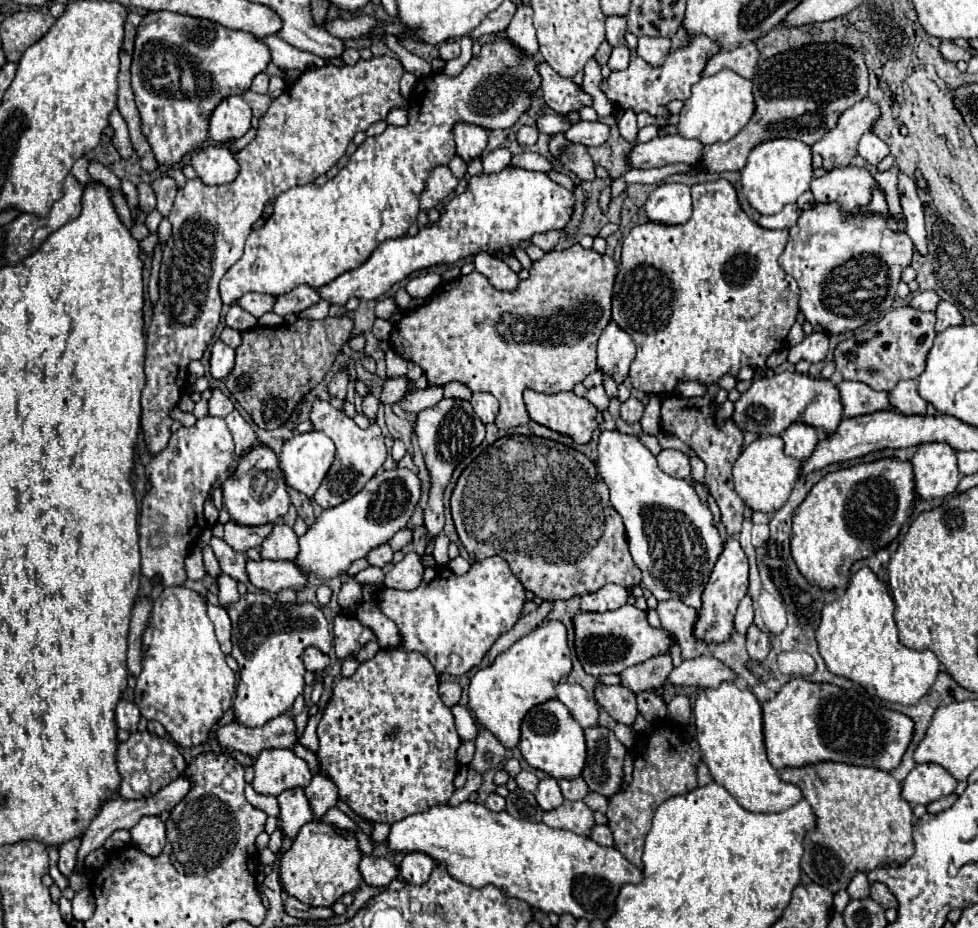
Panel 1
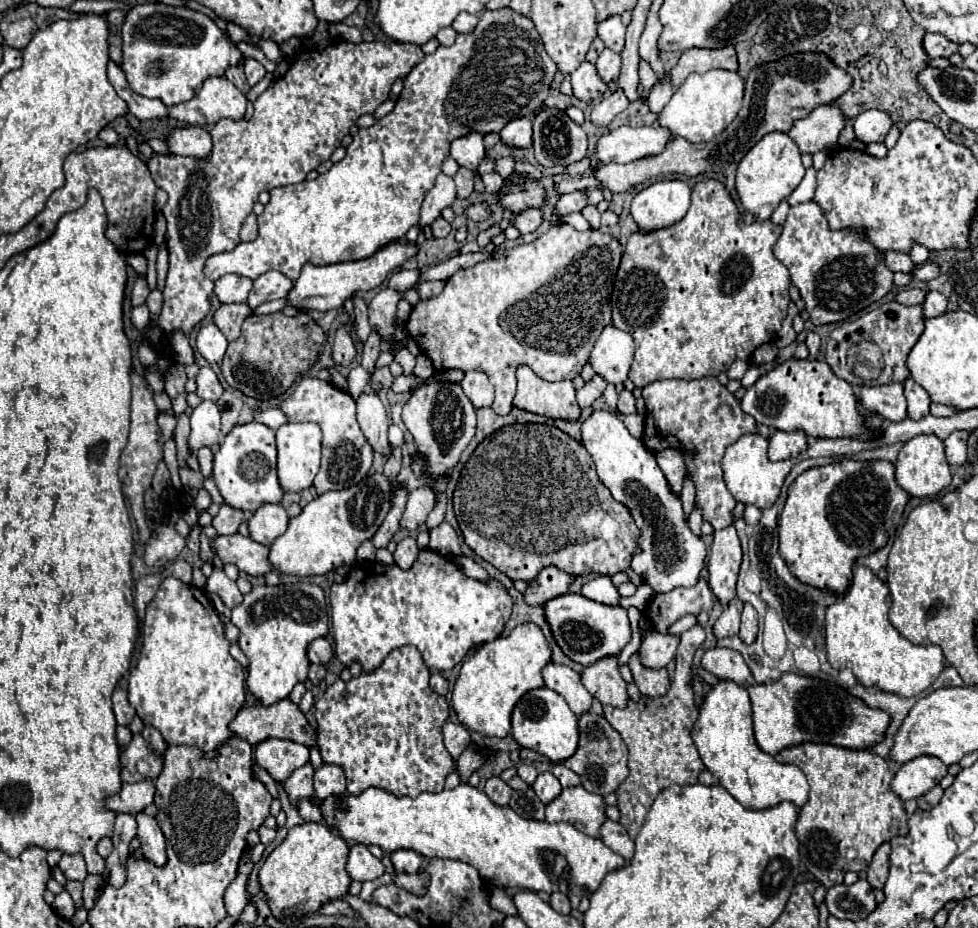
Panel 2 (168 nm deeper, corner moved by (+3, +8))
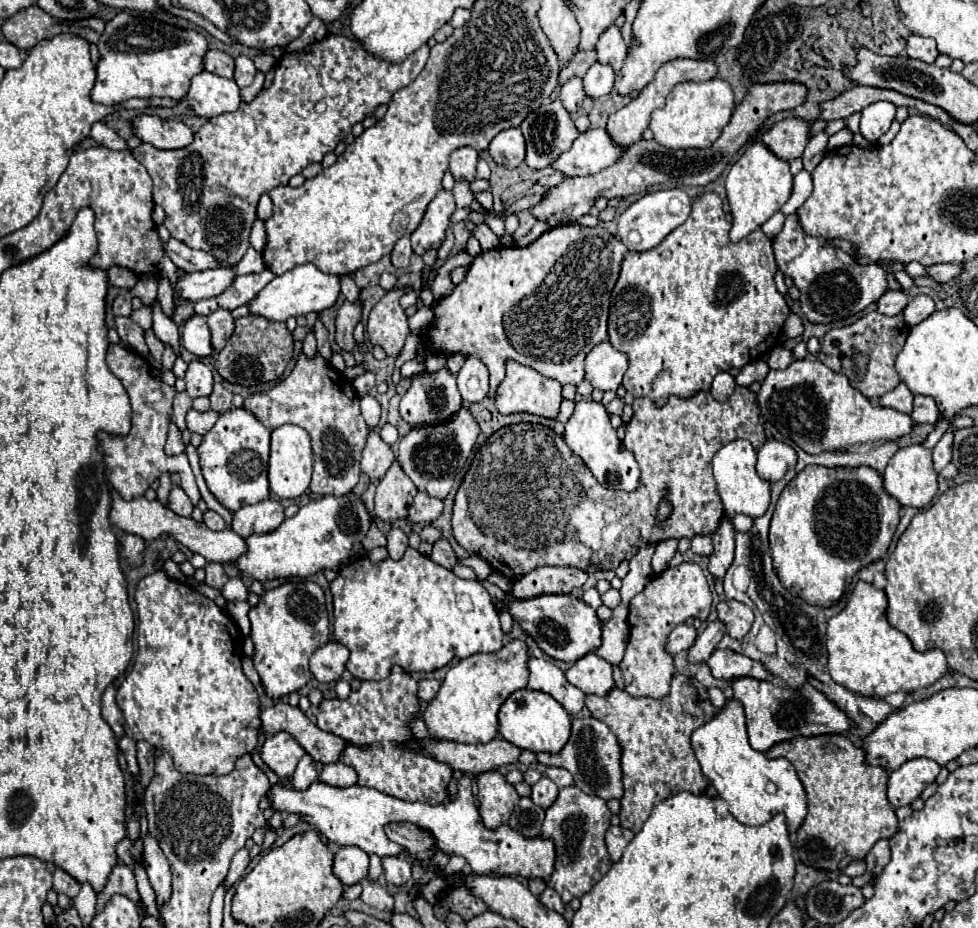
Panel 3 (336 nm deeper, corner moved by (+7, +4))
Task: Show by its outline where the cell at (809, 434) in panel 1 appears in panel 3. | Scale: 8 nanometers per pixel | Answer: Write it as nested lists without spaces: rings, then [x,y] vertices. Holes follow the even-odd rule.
[[[768,440],[758,450],[756,470],[764,480],[776,482],[786,474],[788,468],[796,466],[796,460],[798,460],[798,456],[792,446],[780,442],[780,440]]]

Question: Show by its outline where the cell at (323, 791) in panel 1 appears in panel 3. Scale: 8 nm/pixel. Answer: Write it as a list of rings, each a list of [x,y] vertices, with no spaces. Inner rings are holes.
[[[334,762],[334,764],[326,764],[318,776],[320,782],[330,784],[330,786],[354,786],[356,784],[356,772],[342,764],[342,762]]]

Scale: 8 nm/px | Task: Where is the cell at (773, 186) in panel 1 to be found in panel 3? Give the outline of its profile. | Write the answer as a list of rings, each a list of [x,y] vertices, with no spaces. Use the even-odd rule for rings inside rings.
[[[758,140],[750,144],[748,150],[740,156],[740,160],[732,166],[732,170],[726,176],[726,194],[732,212],[730,240],[738,242],[746,238],[752,230],[760,228],[774,212],[780,210],[782,204],[786,204],[790,192],[792,192],[790,164],[778,158],[770,148],[766,148],[764,142]]]

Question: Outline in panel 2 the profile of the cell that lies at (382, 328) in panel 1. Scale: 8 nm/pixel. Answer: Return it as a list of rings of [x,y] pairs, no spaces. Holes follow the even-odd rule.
[[[374,330],[364,342],[364,352],[362,352],[362,366],[368,370],[368,374],[374,374],[378,354],[380,354],[380,338],[378,338],[378,332]]]

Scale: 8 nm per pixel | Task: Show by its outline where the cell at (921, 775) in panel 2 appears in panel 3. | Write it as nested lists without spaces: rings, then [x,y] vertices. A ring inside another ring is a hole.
[[[914,758],[902,764],[898,770],[890,772],[888,780],[888,800],[894,808],[912,804],[926,784],[934,782],[940,772],[940,766],[930,758]]]

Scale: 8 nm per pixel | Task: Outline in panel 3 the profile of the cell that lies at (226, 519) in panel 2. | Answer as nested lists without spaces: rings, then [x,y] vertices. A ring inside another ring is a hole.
[[[206,510],[206,512],[204,512],[204,524],[206,524],[210,530],[224,530],[224,528],[226,528],[224,520],[222,520],[216,512],[212,512],[212,510]]]

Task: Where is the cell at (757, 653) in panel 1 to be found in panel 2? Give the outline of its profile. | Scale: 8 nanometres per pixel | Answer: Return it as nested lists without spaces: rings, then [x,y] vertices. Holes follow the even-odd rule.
[[[744,604],[744,610],[742,610],[742,624],[740,624],[740,640],[744,640],[746,644],[752,644],[754,638],[756,638],[756,632],[758,632],[758,614],[756,610],[752,608],[752,604]]]

